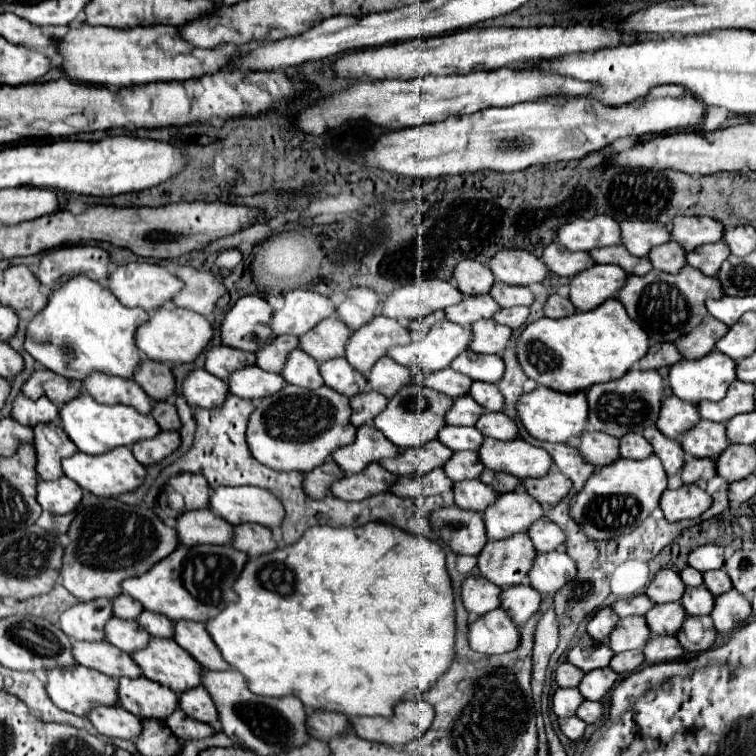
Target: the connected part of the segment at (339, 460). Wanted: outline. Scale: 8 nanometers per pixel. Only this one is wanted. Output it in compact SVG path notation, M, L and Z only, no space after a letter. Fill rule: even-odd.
M363 425L357 429L355 441L351 445L335 449L331 459L341 467L345 475L351 475L351 473L363 471L367 463L379 461L383 457L395 457L397 453L399 449L387 437L383 437L381 431L377 431L375 427Z

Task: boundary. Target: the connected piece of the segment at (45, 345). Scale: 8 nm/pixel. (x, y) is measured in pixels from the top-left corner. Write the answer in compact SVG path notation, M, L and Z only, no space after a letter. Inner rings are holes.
M77 275L63 283L59 289L49 293L47 305L29 321L27 325L27 341L41 345L41 365L45 365L49 371L63 375L67 379L83 379L85 375L93 371L101 371L107 375L117 375L131 379L133 371L137 369L141 357L139 349L135 345L135 329L147 319L149 315L139 307L125 307L117 301L117 297L107 289L101 287L101 283L91 281L85 275Z

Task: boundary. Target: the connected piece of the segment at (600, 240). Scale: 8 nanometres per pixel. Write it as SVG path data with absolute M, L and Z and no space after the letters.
M597 215L593 219L575 219L559 227L557 241L569 251L589 251L595 247L617 245L619 225L609 215Z

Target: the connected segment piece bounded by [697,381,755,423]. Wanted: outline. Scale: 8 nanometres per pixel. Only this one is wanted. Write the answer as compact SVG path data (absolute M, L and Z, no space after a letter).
M733 381L733 385L729 387L729 393L719 403L713 403L713 401L697 403L699 415L701 415L701 419L727 423L731 417L735 417L739 413L749 413L755 409L753 393L755 393L753 383Z

